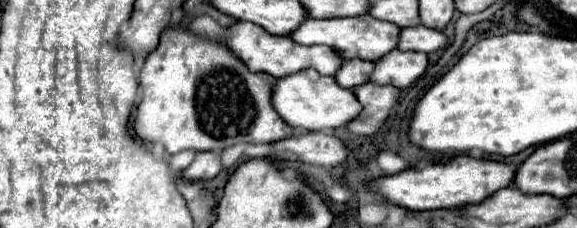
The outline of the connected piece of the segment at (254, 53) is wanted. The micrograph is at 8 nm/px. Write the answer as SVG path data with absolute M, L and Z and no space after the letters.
M236 22L234 26L228 28L230 36L224 40L224 44L228 48L232 48L232 52L252 70L252 72L266 72L270 76L284 78L290 74L296 74L304 68L314 68L324 76L334 76L344 60L328 46L300 46L296 44L290 36L274 36L268 34L264 28L252 24L252 22Z

